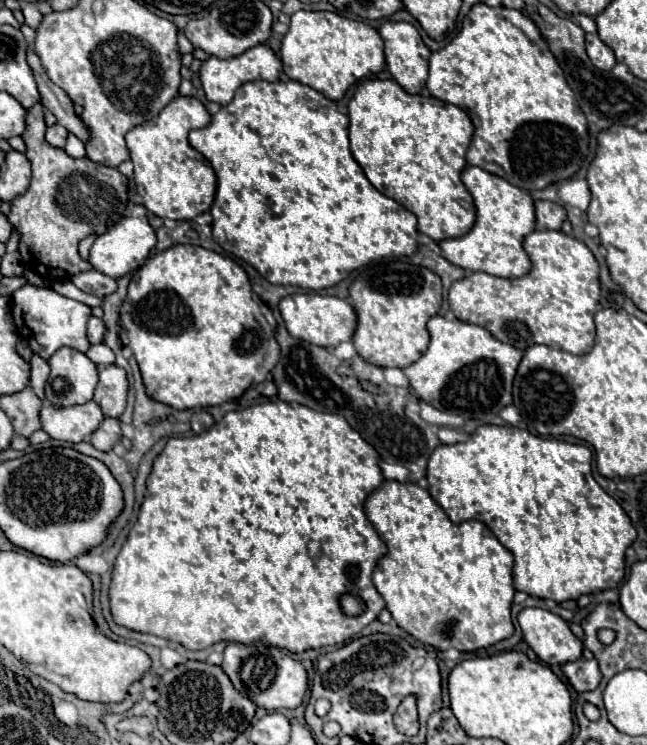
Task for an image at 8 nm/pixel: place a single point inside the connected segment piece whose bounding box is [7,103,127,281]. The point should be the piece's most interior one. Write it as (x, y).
(51, 227)

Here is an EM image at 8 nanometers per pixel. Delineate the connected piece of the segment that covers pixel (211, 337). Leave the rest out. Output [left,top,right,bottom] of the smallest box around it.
[121,245,279,409]

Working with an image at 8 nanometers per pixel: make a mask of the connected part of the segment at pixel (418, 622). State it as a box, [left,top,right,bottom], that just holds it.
[365,481,515,651]

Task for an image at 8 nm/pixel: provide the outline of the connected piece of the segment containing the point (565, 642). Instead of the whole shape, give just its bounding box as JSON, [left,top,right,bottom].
[517,609,583,665]

